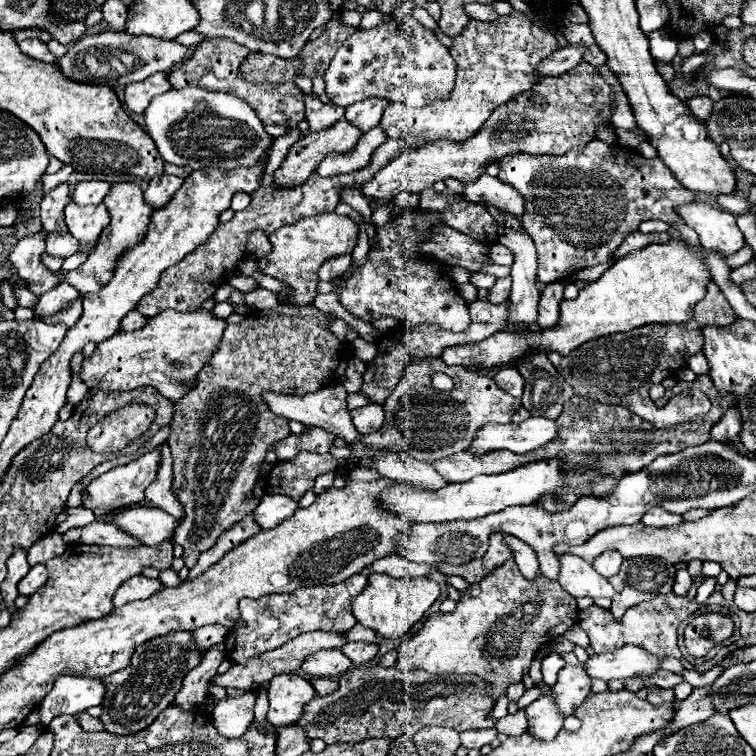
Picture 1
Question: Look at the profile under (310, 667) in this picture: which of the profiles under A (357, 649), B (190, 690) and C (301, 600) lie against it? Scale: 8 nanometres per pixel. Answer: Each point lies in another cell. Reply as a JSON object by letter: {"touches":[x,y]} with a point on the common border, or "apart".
{"A":{"touches":[347,656]},"B":"apart","C":"apart"}

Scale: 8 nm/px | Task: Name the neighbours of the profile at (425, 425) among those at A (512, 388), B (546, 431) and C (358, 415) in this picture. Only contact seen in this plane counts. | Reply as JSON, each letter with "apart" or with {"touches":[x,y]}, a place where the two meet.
{"A":{"touches":[504,391]},"B":{"touches":[483,426]},"C":{"touches":[380,425]}}

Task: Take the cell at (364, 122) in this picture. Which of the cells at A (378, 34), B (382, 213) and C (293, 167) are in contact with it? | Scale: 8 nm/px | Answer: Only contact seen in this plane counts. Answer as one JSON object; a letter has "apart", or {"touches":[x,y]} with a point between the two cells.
{"A":{"touches":[367,99]},"B":"apart","C":{"touches":[353,124]}}

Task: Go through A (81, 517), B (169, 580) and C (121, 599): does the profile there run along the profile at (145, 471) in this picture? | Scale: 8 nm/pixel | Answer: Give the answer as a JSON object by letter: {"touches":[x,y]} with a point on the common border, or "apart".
{"A":{"touches":[89,510]},"B":"apart","C":"apart"}

